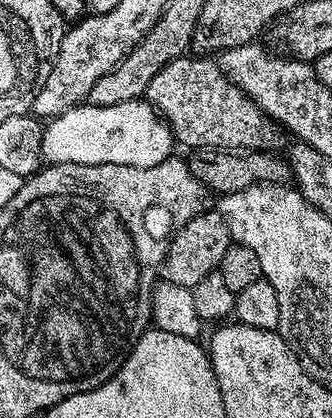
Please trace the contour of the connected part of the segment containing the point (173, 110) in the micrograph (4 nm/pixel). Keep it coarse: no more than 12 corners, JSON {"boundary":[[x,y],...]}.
{"boundary":[[184,55],[146,100],[191,151],[275,151],[276,122],[214,60]]}

